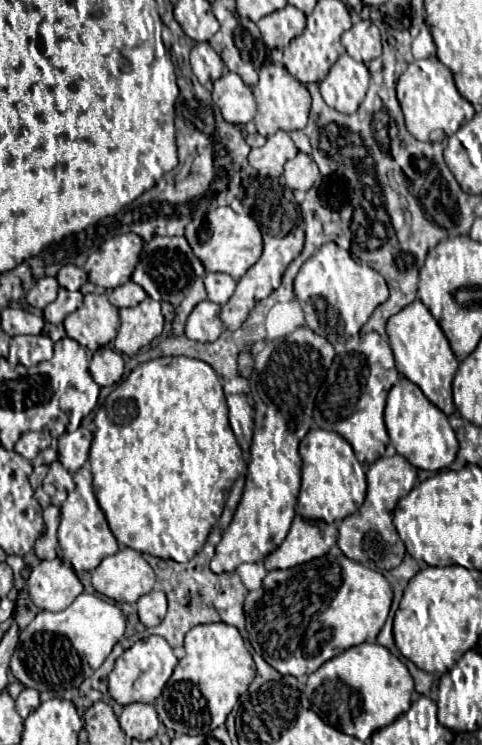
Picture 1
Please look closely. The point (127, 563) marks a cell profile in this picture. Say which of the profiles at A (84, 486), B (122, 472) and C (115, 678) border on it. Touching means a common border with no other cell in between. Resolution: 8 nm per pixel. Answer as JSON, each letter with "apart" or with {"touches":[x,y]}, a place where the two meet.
{"A":{"touches":[105,557]},"B":{"touches":[132,548]},"C":"apart"}

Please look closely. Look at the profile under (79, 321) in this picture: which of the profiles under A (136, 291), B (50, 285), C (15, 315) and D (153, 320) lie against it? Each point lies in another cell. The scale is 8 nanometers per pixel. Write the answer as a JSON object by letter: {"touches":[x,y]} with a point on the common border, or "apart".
{"A":{"touches":[110,301]},"B":"apart","C":"apart","D":{"touches":[119,326]}}

